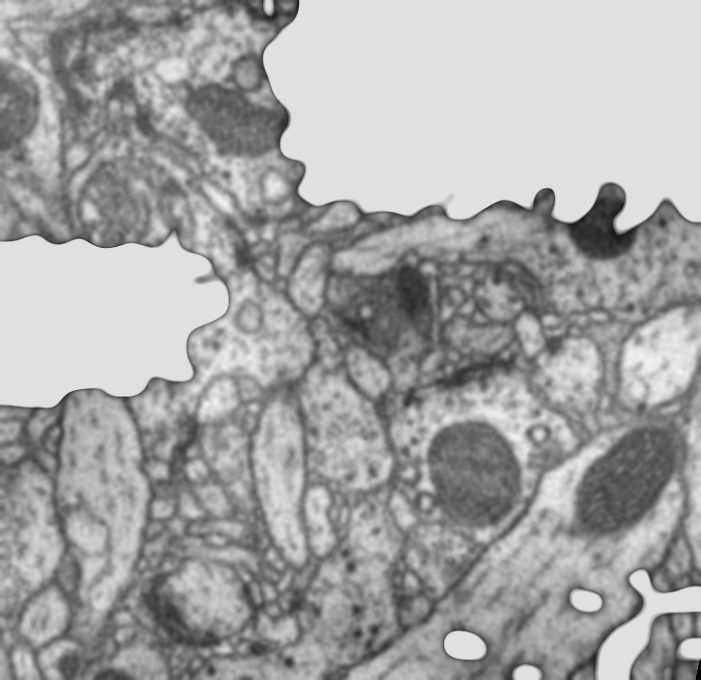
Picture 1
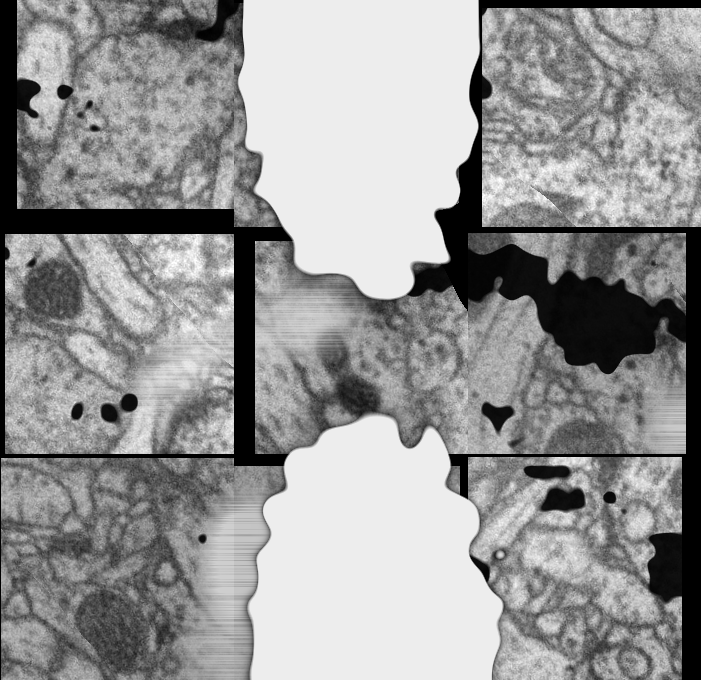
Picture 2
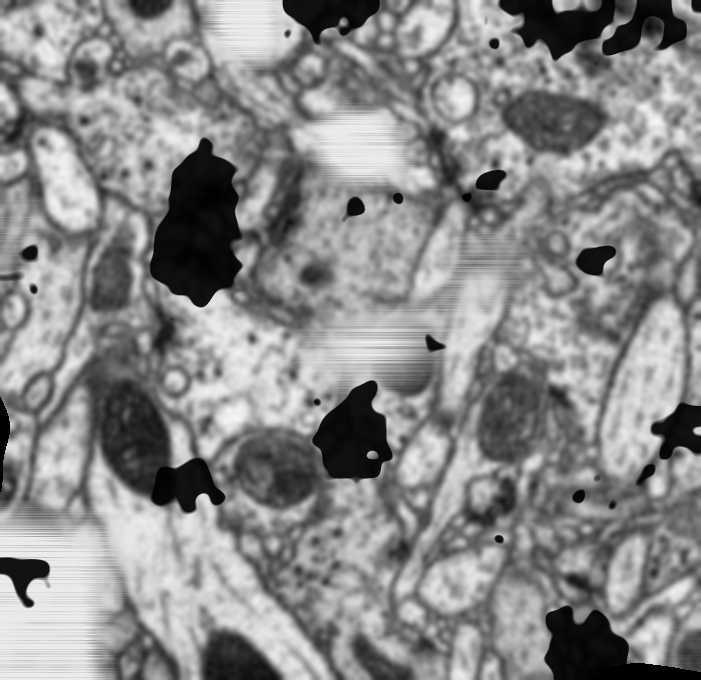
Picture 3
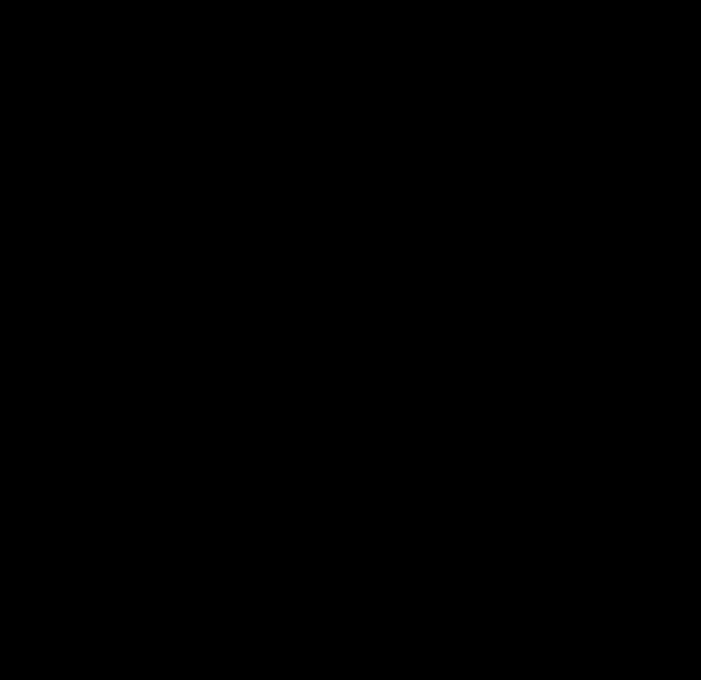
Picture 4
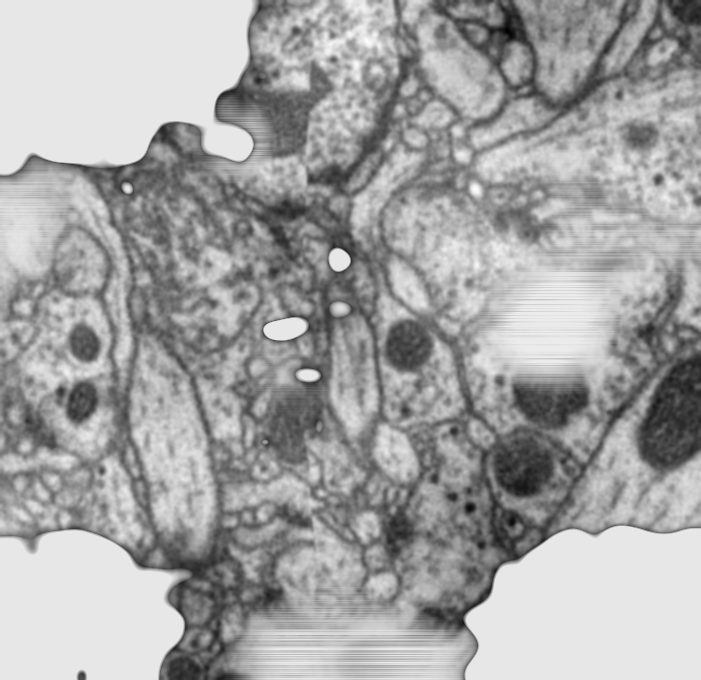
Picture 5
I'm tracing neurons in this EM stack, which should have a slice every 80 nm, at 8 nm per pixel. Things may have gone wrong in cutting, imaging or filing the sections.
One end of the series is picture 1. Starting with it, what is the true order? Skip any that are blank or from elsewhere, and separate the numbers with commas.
1, 5, 2, 3

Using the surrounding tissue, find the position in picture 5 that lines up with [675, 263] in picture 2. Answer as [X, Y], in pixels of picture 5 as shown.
[347, 572]

